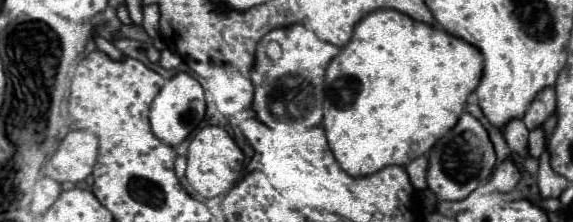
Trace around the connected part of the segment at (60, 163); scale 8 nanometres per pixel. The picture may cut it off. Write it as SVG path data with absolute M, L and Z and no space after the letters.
M70 131L52 159L46 163L46 175L58 183L82 183L94 169L98 139L90 131Z

